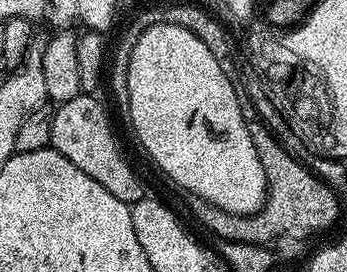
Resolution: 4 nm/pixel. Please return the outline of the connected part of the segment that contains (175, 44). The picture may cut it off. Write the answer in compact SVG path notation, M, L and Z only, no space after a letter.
M161 21L134 37L132 55L124 71L124 90L126 105L130 108L130 125L143 151L162 168L164 176L171 177L179 185L179 190L187 189L191 198L249 217L265 203L267 183L264 166L249 133L248 118L242 114L239 90L236 85L234 90L234 85L224 67L220 67L216 55L212 55L208 46L192 35L188 27Z

